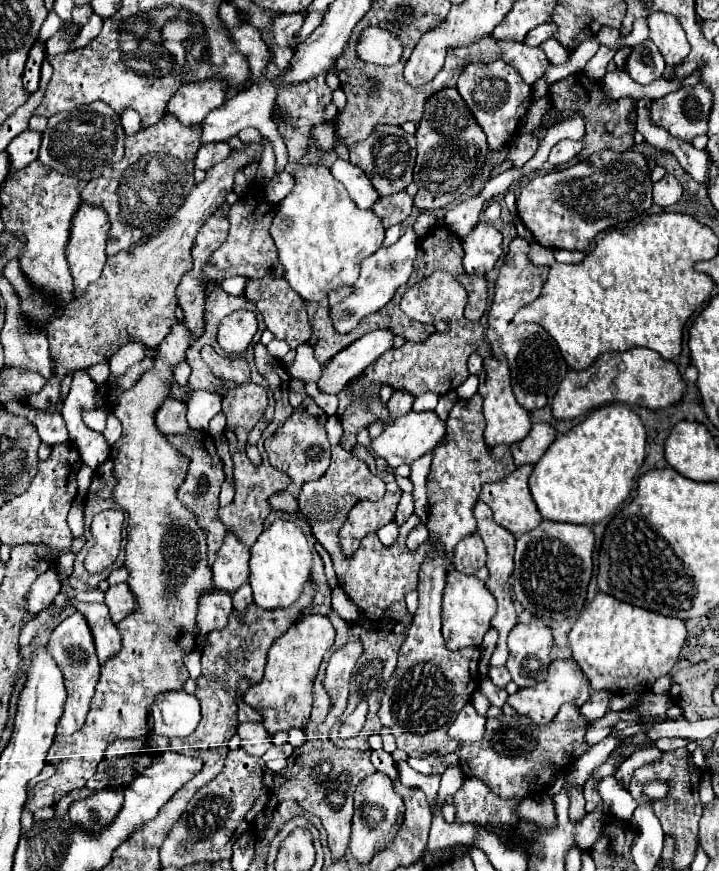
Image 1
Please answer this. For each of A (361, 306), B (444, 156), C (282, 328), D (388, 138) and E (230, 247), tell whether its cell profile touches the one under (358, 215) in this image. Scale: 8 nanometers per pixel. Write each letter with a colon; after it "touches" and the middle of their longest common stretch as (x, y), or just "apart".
A: touches (360, 264)
B: apart
C: touches (293, 290)
D: apart
E: touches (274, 242)

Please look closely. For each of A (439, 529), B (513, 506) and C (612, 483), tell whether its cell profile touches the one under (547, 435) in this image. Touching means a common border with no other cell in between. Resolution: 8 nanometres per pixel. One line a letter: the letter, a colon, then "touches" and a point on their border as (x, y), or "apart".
A: touches (512, 457)
B: touches (525, 463)
C: touches (545, 449)

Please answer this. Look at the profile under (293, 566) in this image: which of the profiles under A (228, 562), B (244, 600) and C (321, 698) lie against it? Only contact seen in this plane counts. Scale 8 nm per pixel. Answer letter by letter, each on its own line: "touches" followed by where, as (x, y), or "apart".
A: touches (248, 566)
B: touches (251, 591)
C: apart

